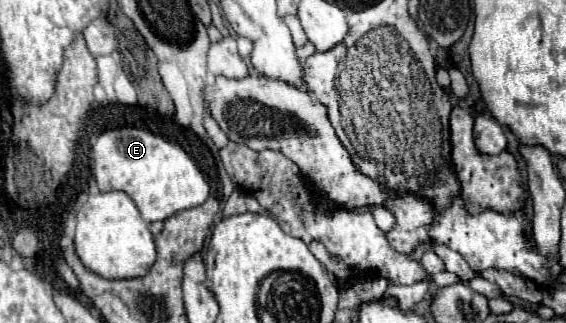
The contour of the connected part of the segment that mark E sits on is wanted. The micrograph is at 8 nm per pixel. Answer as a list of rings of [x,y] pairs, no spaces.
[[[122,127],[104,131],[92,145],[92,155],[98,189],[102,193],[124,191],[136,203],[146,223],[164,221],[178,211],[202,205],[210,195],[210,185],[190,155],[180,145],[146,128]]]

